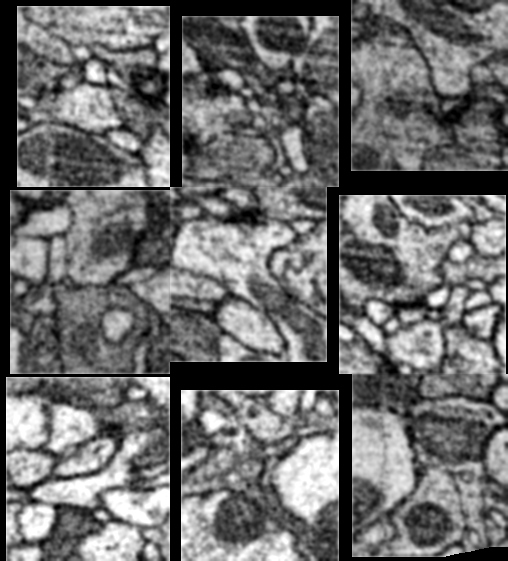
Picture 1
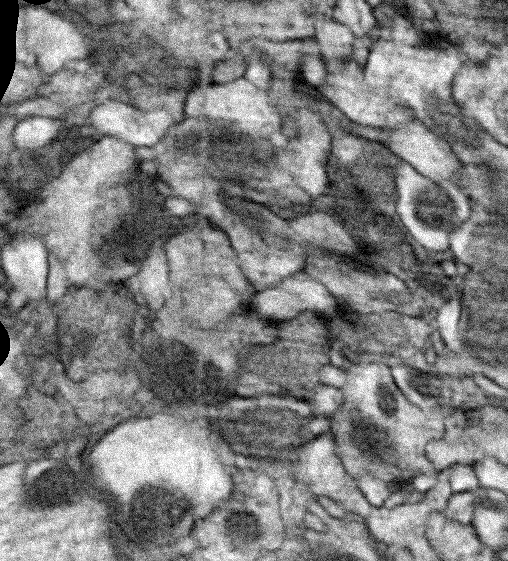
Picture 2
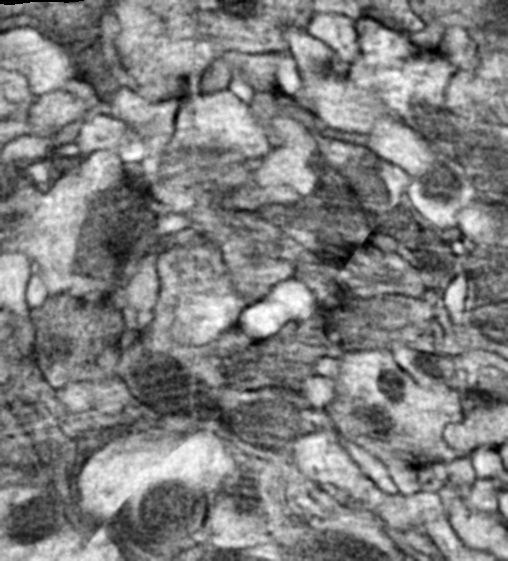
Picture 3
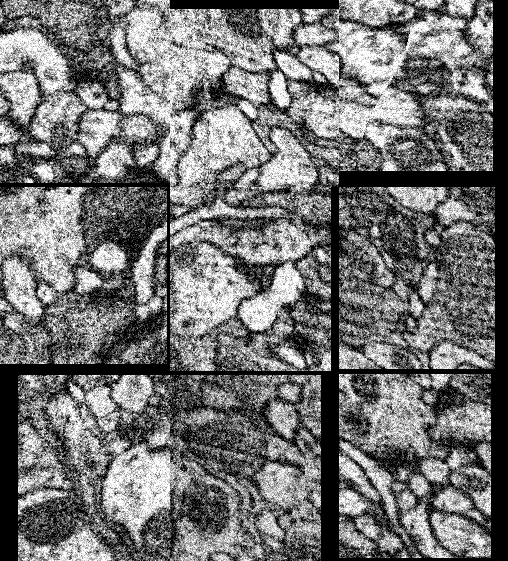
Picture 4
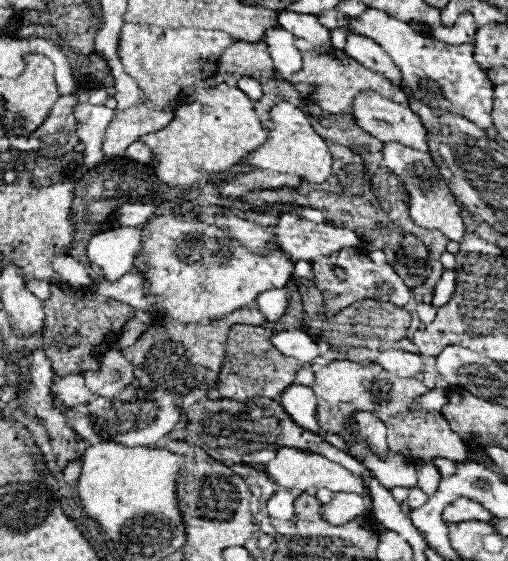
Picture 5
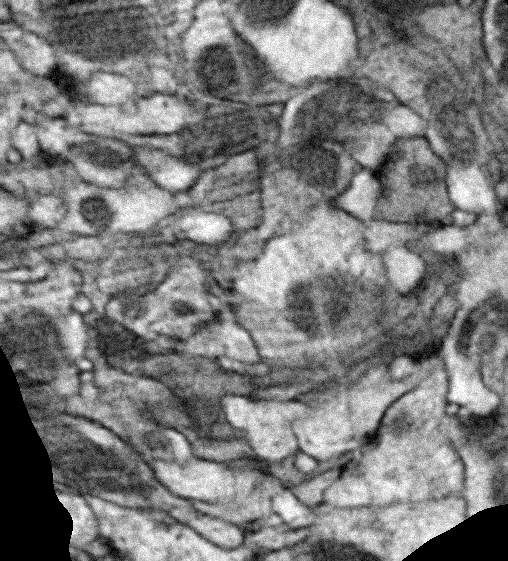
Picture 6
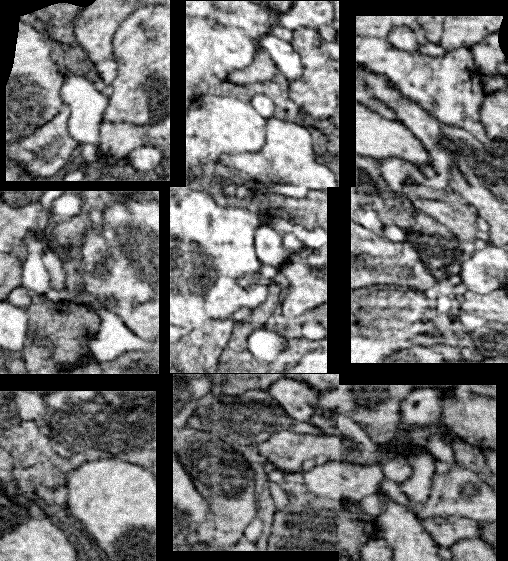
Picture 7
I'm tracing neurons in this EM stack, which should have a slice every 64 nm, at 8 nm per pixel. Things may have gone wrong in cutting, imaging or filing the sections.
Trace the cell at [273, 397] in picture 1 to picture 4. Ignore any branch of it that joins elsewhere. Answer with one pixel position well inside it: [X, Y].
[99, 400]

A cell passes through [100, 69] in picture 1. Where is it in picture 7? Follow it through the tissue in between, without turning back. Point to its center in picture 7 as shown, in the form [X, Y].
[264, 106]

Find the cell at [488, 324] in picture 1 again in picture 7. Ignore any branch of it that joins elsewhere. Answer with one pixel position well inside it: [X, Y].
[446, 529]

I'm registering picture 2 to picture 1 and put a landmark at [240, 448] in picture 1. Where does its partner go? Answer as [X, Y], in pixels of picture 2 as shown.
[66, 427]

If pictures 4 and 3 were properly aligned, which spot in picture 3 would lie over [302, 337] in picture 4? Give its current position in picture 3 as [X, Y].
[324, 319]

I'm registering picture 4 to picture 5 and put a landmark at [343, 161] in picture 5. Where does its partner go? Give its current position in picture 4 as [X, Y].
[328, 175]

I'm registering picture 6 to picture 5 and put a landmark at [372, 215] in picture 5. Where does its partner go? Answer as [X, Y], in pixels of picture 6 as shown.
[176, 377]

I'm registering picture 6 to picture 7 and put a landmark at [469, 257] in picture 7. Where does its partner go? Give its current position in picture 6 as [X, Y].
[91, 346]

